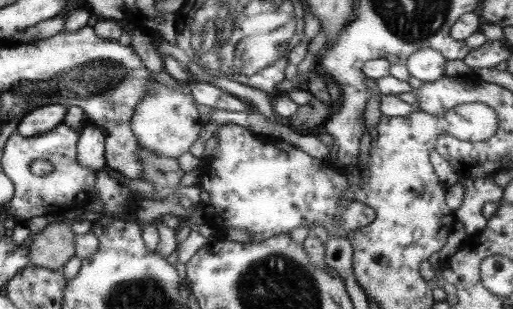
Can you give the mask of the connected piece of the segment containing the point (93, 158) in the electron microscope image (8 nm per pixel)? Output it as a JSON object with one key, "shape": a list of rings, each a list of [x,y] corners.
{"shape":[[[86,123],[78,128],[78,137],[75,145],[77,164],[84,169],[99,171],[106,166],[104,161],[105,134],[97,126]]]}

